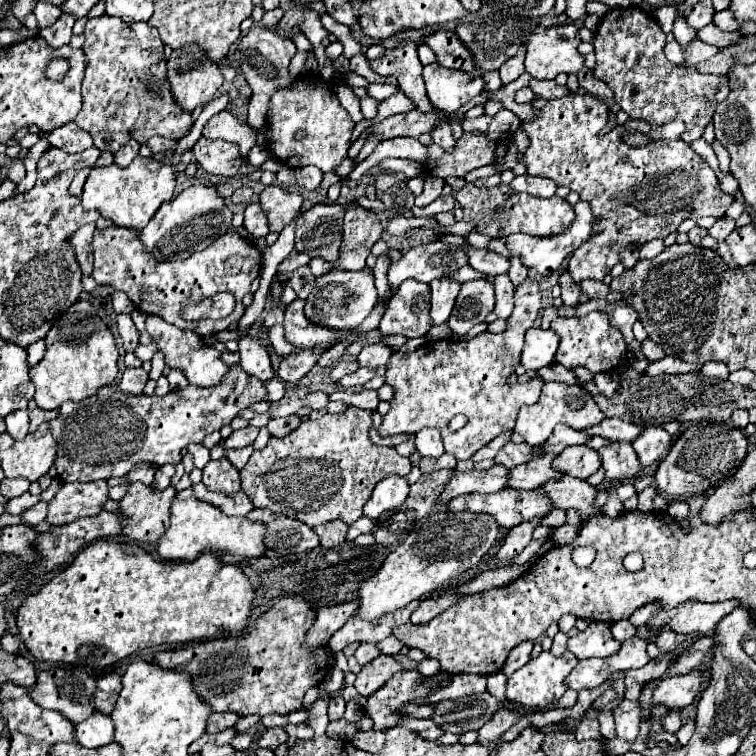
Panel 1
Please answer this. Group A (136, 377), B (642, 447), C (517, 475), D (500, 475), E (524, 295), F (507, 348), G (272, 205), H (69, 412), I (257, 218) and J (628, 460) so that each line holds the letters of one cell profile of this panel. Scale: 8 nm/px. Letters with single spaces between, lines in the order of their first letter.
A
B
C
D
E F
G
H
I
J

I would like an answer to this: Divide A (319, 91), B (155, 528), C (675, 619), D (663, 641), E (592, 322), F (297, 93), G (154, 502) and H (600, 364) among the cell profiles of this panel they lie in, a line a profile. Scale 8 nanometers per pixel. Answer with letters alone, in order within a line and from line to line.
A F
B G
C
D
E H

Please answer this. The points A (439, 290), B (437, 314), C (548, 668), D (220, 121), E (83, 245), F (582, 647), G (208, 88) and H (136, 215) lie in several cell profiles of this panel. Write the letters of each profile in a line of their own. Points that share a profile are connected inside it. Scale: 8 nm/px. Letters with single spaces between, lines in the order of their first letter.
A B
C
D
E
F
G
H

